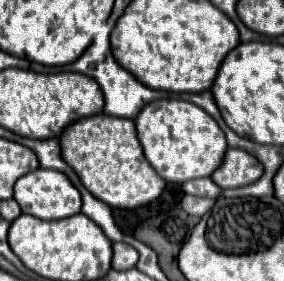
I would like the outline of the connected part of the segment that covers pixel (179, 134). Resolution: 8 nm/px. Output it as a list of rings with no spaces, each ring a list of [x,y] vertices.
[[[182,99],[152,101],[134,119],[138,139],[144,147],[144,155],[156,173],[168,183],[184,183],[190,179],[210,177],[218,169],[228,151],[226,137],[218,123],[198,105]]]

